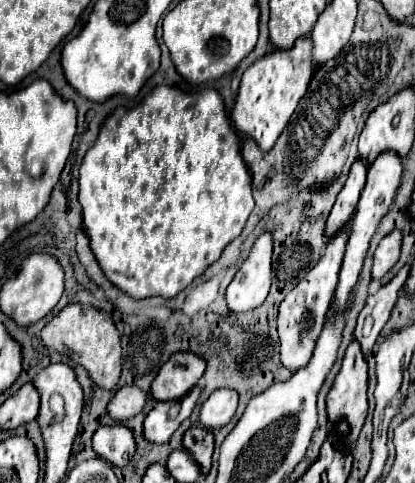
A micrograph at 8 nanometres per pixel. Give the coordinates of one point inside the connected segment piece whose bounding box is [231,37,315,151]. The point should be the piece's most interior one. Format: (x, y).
(270, 90)

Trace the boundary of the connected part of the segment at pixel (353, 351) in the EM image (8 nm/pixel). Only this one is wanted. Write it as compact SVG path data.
M351 341L351 345L347 347L341 371L337 373L335 383L333 383L333 387L327 395L327 415L329 415L331 423L347 419L349 437L345 439L345 445L351 447L357 441L359 431L361 431L361 427L365 423L365 417L367 417L367 361L365 361L365 355L355 341Z

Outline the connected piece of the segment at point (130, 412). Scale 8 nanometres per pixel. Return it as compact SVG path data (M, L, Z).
M121 387L115 397L109 401L109 415L115 421L125 421L137 415L147 403L147 393L135 387Z

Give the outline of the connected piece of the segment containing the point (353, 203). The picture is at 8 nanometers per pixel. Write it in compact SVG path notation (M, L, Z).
M357 159L351 165L347 183L343 185L343 189L337 195L337 201L331 209L331 215L329 215L327 227L325 227L325 235L337 233L337 229L341 229L351 219L351 215L355 213L361 189L365 185L365 173L367 173L367 163L363 163L363 159Z

